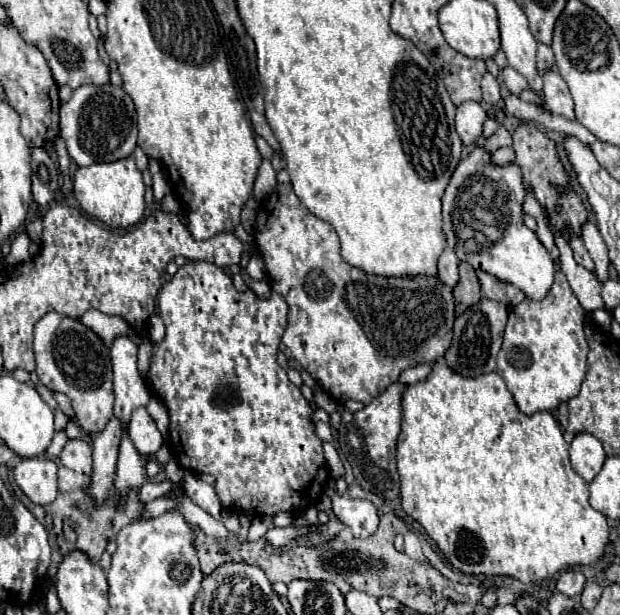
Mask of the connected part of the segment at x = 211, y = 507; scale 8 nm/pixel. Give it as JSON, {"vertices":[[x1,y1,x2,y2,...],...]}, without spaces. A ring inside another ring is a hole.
{"vertices":[[185,471,183,489,185,489,185,495,195,505,199,505,203,511,207,511,211,517,219,517,221,515,221,503,219,503,219,497,217,497,213,485,207,485,197,473]]}

